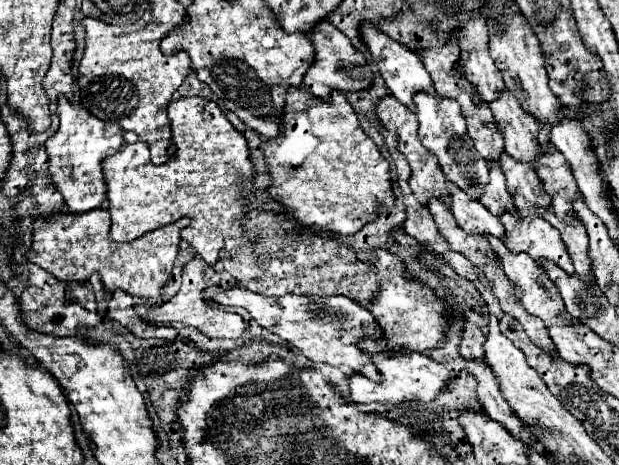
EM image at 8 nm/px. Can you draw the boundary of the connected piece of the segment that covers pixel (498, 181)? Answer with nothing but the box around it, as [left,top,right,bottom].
[480,163,516,215]

